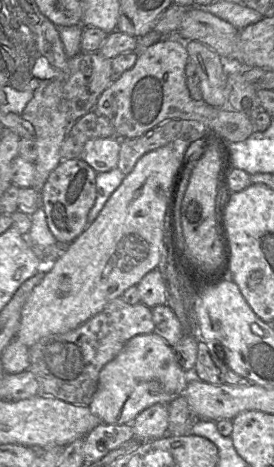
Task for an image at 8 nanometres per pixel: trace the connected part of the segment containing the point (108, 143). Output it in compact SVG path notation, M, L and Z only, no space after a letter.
M119 137L91 139L85 144L80 158L97 173L110 171L117 167L120 141Z

